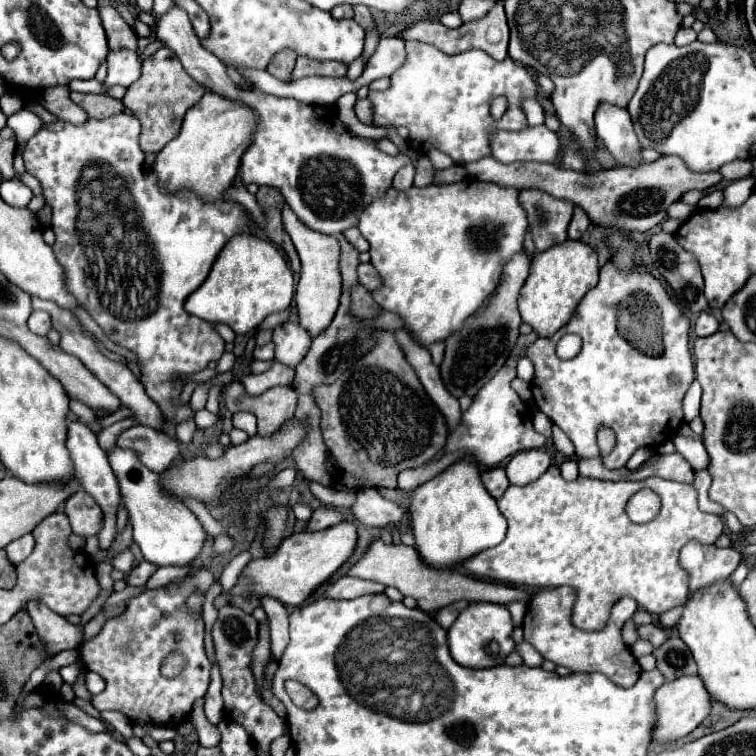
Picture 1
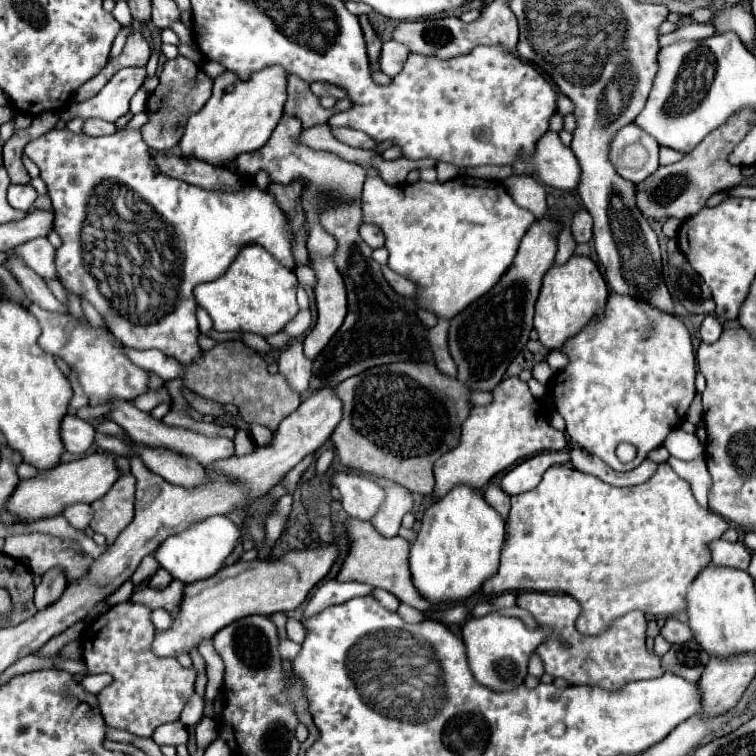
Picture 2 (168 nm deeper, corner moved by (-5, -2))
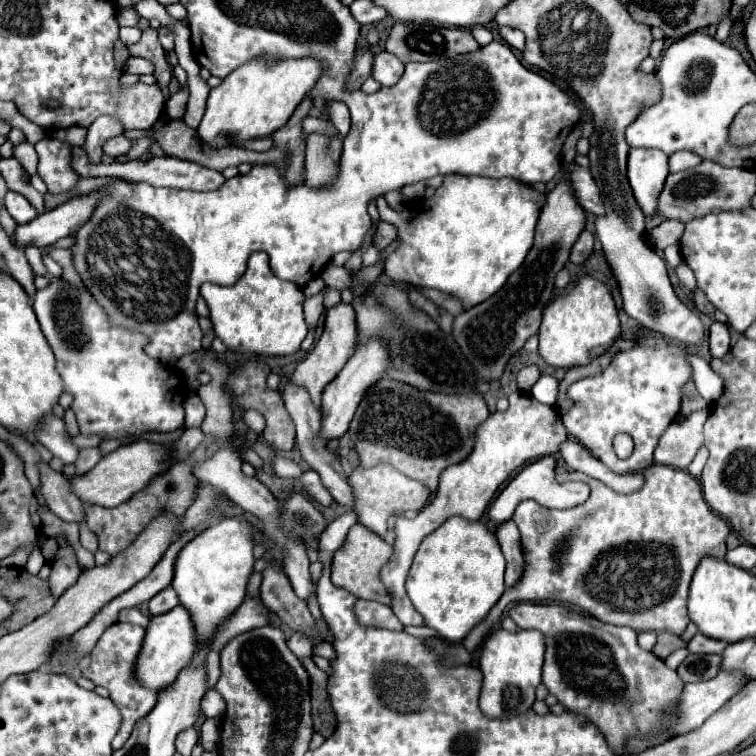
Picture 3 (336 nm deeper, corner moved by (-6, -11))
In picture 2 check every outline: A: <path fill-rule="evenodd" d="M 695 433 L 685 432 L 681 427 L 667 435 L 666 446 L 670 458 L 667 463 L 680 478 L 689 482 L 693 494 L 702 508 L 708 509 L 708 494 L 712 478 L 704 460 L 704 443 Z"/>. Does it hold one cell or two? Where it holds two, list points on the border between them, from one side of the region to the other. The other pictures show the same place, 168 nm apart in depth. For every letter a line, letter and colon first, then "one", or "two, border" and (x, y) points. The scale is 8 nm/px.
A: two, border (702, 456), (688, 461), (680, 460), (674, 456), (670, 457)

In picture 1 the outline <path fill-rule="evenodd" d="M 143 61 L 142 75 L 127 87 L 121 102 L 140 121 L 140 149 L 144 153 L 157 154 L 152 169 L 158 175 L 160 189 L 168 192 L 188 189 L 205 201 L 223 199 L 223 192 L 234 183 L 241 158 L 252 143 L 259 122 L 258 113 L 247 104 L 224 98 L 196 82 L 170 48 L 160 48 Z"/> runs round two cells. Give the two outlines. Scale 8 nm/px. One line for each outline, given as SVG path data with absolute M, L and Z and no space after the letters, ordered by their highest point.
M160 48L143 61L142 75L127 87L121 102L140 121L140 149L144 153L157 154L178 136L186 111L202 99L207 88L188 75L182 62L170 48Z
M206 89L206 93L195 106L189 108L183 118L180 133L174 140L168 142L160 152L157 152L152 169L158 175L160 189L168 192L177 192L188 189L195 192L205 201L223 199L223 192L232 185L241 165L244 152L250 147L259 122L258 113L243 102L224 98L221 94Z

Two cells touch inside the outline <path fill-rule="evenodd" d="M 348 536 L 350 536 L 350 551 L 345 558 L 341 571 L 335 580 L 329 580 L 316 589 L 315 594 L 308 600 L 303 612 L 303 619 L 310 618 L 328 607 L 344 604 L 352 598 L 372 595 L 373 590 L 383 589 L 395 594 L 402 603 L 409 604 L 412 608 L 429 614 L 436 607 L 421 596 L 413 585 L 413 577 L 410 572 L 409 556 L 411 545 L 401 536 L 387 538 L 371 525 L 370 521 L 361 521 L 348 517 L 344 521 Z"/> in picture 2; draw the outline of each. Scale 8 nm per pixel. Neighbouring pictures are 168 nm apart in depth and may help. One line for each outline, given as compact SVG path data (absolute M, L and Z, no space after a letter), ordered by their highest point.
M348 517L344 521L348 536L350 536L350 551L345 558L341 571L336 580L339 582L361 582L369 584L376 589L395 594L402 603L409 604L412 608L429 614L436 607L421 596L413 585L413 577L410 572L409 556L411 545L401 536L387 538L371 525L370 521L361 521Z
M329 580L316 589L315 594L308 600L308 604L303 612L303 619L310 618L328 607L344 604L352 598L372 595L373 586L361 582L339 582L339 580Z

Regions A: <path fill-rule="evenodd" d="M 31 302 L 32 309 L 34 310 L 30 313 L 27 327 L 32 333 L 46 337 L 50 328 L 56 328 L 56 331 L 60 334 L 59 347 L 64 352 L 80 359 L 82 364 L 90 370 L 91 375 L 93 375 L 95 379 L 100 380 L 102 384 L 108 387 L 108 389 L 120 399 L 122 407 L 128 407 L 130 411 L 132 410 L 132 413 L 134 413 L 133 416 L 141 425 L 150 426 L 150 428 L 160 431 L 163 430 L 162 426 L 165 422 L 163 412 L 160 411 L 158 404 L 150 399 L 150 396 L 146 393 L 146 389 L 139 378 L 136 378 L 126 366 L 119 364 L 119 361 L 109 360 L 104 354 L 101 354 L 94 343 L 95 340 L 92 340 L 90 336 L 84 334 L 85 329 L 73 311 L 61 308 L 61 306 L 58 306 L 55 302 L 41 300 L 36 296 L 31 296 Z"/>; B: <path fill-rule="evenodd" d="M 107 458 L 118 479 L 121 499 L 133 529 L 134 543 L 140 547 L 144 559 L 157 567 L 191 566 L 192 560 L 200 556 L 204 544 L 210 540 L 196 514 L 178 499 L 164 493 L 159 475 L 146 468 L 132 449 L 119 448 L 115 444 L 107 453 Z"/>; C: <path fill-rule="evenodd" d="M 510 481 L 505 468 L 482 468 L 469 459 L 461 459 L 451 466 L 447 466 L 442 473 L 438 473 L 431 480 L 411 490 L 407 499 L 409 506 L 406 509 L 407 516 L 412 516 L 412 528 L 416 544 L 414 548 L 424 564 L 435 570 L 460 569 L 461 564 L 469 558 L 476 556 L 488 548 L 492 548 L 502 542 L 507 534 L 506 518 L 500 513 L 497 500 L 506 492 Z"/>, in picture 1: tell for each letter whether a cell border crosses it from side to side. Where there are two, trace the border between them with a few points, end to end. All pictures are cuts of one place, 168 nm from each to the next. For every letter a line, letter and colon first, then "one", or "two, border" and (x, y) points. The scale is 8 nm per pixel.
A: two, border (34, 310), (43, 310), (50, 317), (52, 326)
B: one
C: two, border (482, 470), (480, 473), (481, 484), (496, 501)

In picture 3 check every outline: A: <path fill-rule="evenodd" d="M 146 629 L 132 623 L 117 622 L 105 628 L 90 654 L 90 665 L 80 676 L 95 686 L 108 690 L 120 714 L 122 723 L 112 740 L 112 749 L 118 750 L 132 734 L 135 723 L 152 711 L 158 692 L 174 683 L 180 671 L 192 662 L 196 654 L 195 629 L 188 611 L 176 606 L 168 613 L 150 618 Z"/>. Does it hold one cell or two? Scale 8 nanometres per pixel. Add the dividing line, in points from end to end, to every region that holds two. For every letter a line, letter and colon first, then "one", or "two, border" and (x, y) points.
A: two, border (145, 629), (141, 646), (133, 664), (133, 676), (143, 686), (159, 691)

